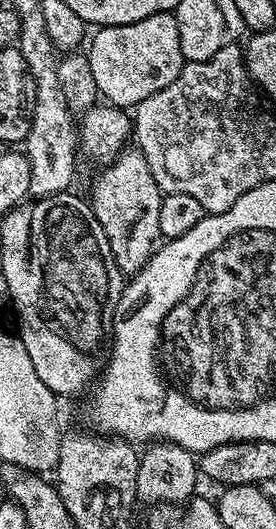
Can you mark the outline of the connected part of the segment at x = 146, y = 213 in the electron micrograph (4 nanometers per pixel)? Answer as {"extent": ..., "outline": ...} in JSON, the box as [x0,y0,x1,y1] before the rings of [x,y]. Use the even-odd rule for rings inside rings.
{"extent":[91,150,163,277],"outline":[[[139,150],[122,151],[120,157],[102,171],[105,172],[93,183],[91,206],[99,225],[103,225],[103,233],[107,233],[117,268],[122,276],[132,277],[147,265],[159,246],[159,205],[163,193],[157,187],[155,177],[151,177],[151,169]]]}

